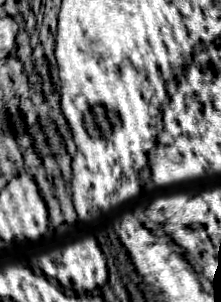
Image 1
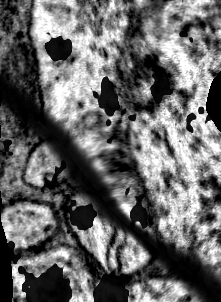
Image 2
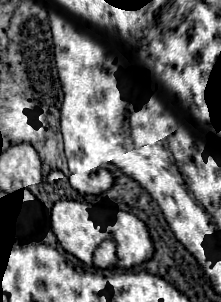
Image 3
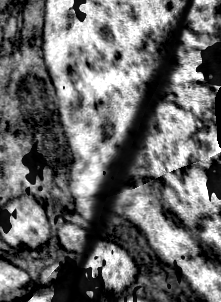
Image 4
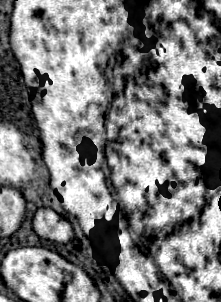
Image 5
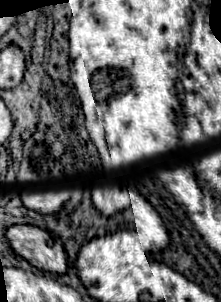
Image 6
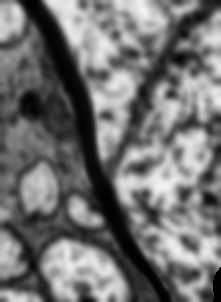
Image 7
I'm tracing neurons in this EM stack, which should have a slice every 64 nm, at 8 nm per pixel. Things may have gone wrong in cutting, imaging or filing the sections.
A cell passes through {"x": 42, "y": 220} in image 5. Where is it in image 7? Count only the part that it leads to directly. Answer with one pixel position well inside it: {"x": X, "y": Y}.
{"x": 79, "y": 210}

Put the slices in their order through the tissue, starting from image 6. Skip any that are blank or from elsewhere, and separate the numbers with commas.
6, 1, 7, 4, 3, 2, 5

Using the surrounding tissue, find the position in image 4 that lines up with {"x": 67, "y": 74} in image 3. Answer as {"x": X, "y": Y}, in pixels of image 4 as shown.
{"x": 75, "y": 136}

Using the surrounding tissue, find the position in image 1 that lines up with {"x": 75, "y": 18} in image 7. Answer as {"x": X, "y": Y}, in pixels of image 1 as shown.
{"x": 103, "y": 15}

